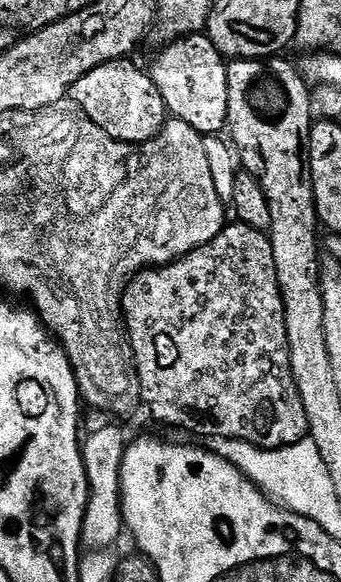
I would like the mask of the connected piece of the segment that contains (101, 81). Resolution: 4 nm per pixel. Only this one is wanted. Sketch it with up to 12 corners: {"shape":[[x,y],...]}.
{"shape":[[133,60],[108,62],[67,95],[107,136],[146,142],[167,111]]}

